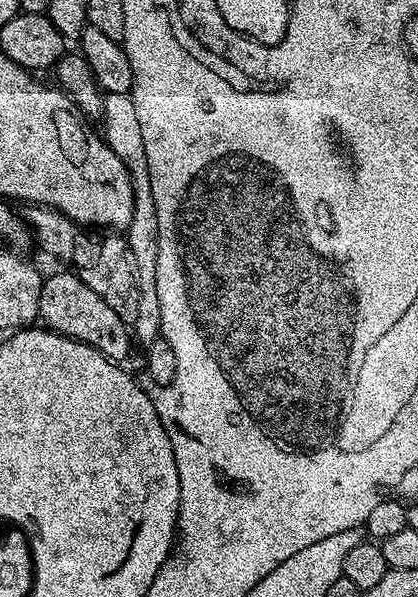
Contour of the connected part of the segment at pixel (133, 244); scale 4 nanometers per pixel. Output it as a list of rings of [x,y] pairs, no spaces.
[[[104,93],[104,112],[102,114],[102,136],[105,143],[126,163],[126,171],[130,171],[130,179],[134,187],[134,215],[126,230],[126,240],[130,251],[134,251],[134,263],[140,272],[140,281],[145,288],[152,289],[156,285],[156,268],[158,267],[158,211],[154,207],[154,191],[150,191],[150,167],[146,163],[146,143],[142,143],[142,123],[138,123],[138,111],[134,111],[134,103],[129,94]]]

